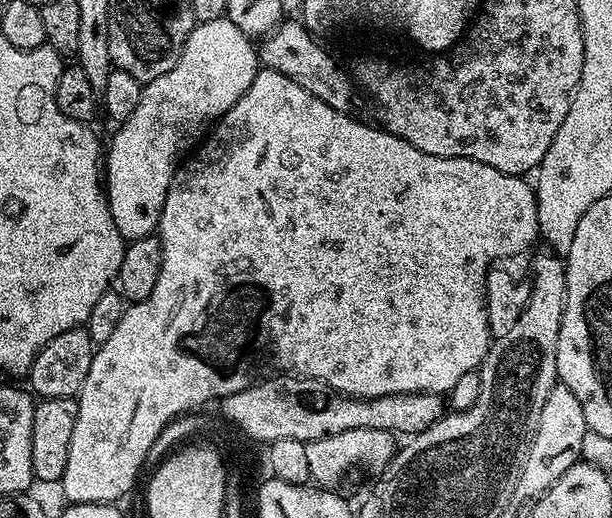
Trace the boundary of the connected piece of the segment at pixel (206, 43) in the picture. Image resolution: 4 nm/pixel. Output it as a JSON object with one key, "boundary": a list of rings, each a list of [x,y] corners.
{"boundary":[[[219,17],[206,22],[197,22],[183,52],[179,64],[171,72],[163,72],[155,80],[144,83],[139,96],[139,104],[125,122],[116,127],[113,143],[108,143],[103,158],[103,189],[107,195],[111,220],[119,228],[122,238],[148,238],[158,233],[161,225],[163,204],[167,200],[167,188],[173,173],[183,159],[206,137],[207,131],[251,88],[259,69],[259,50],[235,24],[227,17]]]}

